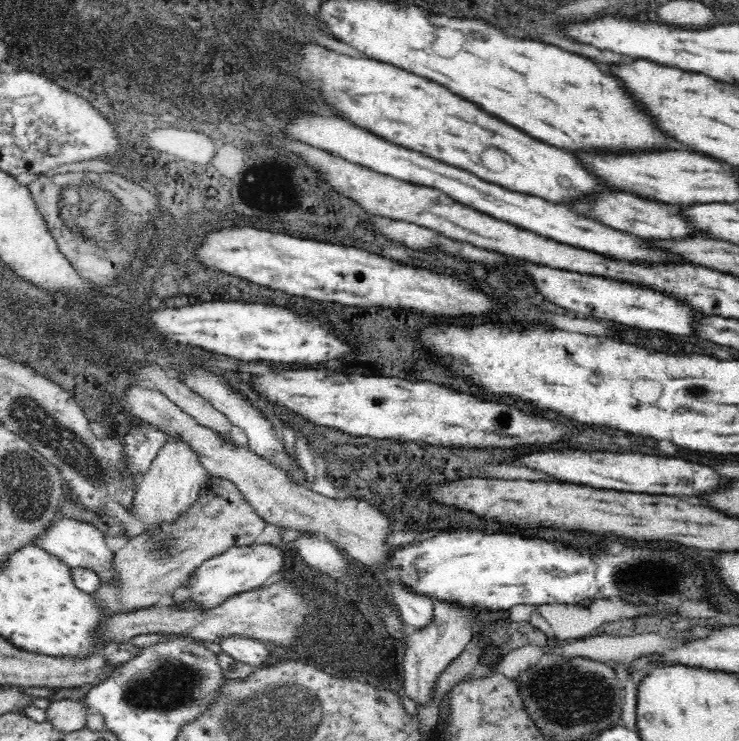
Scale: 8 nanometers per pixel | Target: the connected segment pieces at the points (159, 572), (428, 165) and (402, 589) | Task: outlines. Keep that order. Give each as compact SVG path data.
M220 477L214 482L208 479L196 502L172 524L166 522L158 532L129 538L128 544L114 554L114 582L100 580L99 590L92 594L108 616L155 607L171 599L178 588L184 588L190 574L204 562L230 548L252 545L266 526L234 483Z
M296 114L296 120L288 126L286 132L288 132L292 138L296 138L296 140L302 143L318 147L329 153L336 154L336 156L342 156L342 158L346 158L346 160L350 160L350 162L360 164L375 170L376 172L411 184L440 190L442 193L452 196L456 202L462 202L462 204L466 204L466 206L472 206L472 208L476 208L476 210L480 210L480 212L484 212L484 214L488 214L488 216L492 216L492 218L502 219L504 222L515 224L524 230L529 230L544 238L550 238L556 242L561 242L562 244L568 244L570 246L575 246L576 248L583 248L590 252L597 252L600 256L605 256L606 258L625 260L626 262L637 262L638 264L664 264L664 262L665 264L689 263L684 262L684 259L682 259L678 253L662 251L662 249L658 249L658 247L650 247L642 237L616 230L596 221L596 219L586 217L586 215L580 215L580 213L576 213L574 209L570 209L567 205L552 204L538 196L530 196L529 194L506 190L506 188L502 186L478 178L468 170L460 170L455 166L450 166L445 162L440 162L435 158L430 158L415 150L410 150L398 144L394 144L393 142L382 140L382 138L378 138L376 134L372 134L372 132L368 132L368 130L362 130L362 128L358 128L358 126L346 122L346 120L340 120L340 118L298 116L298 114Z
M392 581L389 586L392 589L394 603L398 605L402 620L407 626L418 630L433 621L434 601L431 598L413 592L408 585L402 585L398 581Z

